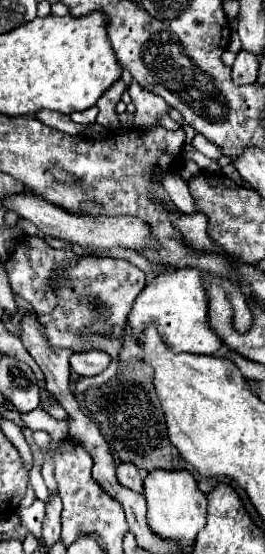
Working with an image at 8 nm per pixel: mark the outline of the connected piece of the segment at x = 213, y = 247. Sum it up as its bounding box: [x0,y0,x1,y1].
[174,213,218,251]

